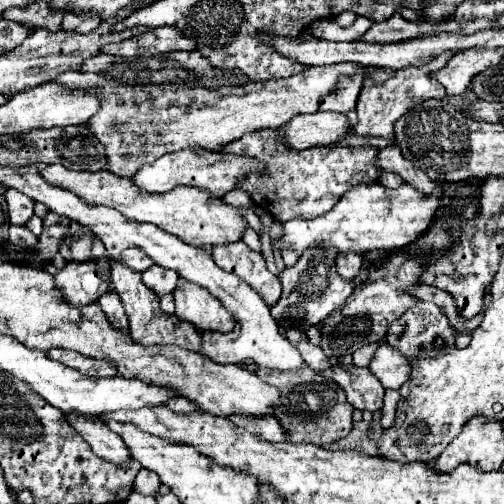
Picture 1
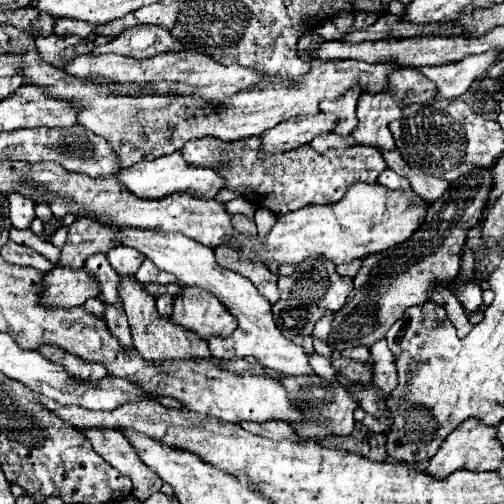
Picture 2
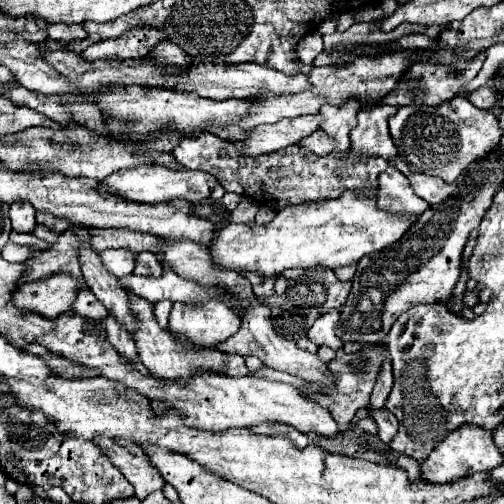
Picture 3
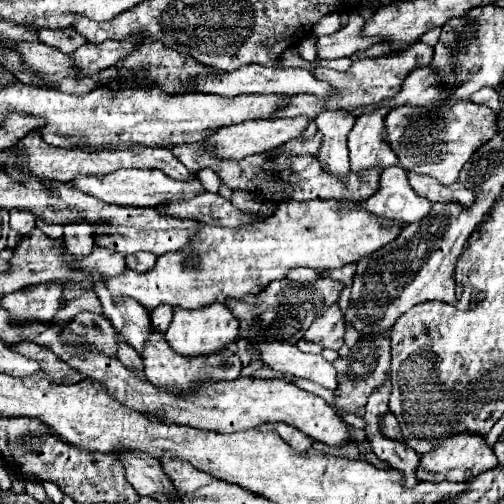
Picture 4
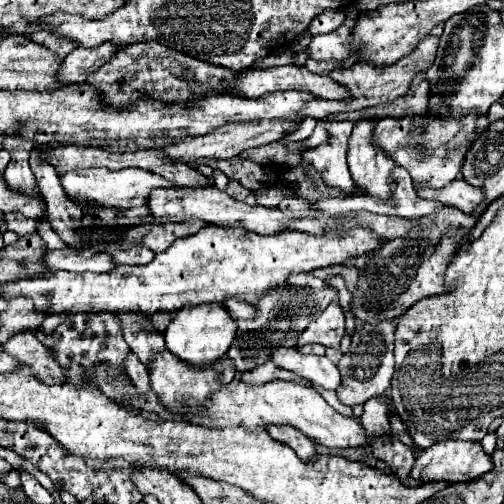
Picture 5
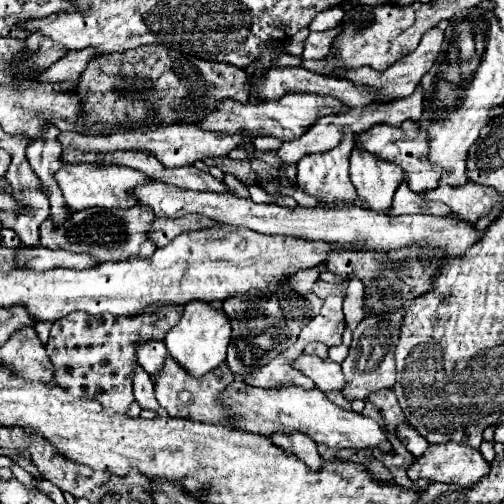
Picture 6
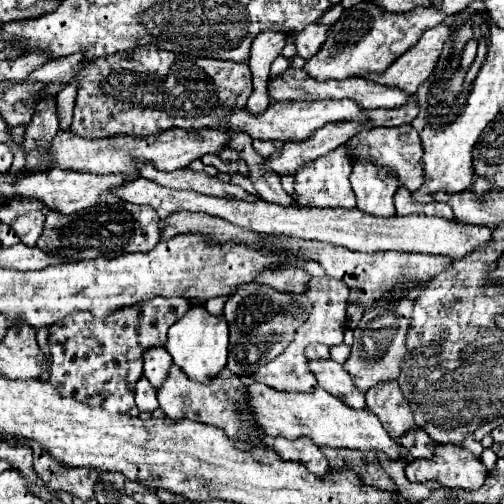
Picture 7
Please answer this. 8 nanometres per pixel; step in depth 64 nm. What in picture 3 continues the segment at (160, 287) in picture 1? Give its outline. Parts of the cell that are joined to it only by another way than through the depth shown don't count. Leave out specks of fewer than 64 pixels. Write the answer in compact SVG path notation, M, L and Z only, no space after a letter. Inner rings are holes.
M140 252L136 256L136 264L134 264L134 274L140 276L160 276L160 262L156 258L156 254L150 252Z

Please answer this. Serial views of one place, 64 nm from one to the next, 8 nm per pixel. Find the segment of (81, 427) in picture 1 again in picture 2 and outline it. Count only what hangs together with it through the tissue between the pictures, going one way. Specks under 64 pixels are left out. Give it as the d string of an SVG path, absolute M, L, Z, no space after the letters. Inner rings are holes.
M86 432L88 440L96 448L96 452L108 460L118 472L128 476L134 484L132 496L136 500L146 500L150 494L154 494L154 488L160 488L164 482L162 478L152 472L136 454L134 446L128 442L128 438L120 432Z

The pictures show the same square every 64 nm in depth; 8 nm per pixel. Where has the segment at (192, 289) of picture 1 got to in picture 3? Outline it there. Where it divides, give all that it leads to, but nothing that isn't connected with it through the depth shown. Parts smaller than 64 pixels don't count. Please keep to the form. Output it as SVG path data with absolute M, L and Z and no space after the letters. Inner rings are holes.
M212 300L204 308L180 308L180 304L174 304L170 312L172 334L196 348L214 348L236 334L240 324L242 318L224 306L222 300Z

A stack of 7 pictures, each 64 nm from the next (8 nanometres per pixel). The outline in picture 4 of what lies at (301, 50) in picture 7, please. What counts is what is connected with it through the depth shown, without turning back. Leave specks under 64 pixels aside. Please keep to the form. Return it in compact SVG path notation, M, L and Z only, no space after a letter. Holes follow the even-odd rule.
M350 12L350 22L344 28L340 28L330 36L320 36L316 42L318 60L352 56L354 52L366 50L372 44L376 44L376 40L368 40L360 36L360 24L364 24L364 18L360 16L360 12Z

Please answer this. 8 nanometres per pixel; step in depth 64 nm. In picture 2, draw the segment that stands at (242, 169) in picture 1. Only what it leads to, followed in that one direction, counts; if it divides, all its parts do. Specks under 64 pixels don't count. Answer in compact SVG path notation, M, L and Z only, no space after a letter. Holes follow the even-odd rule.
M174 152L170 156L162 156L156 158L152 162L138 162L130 168L122 168L116 178L120 180L122 186L126 186L128 192L132 192L138 198L144 200L158 200L158 198L166 198L172 194L190 194L190 196L198 196L198 198L214 198L216 192L220 188L224 188L224 180L210 168L198 168L198 166L190 166L184 162L184 158Z

